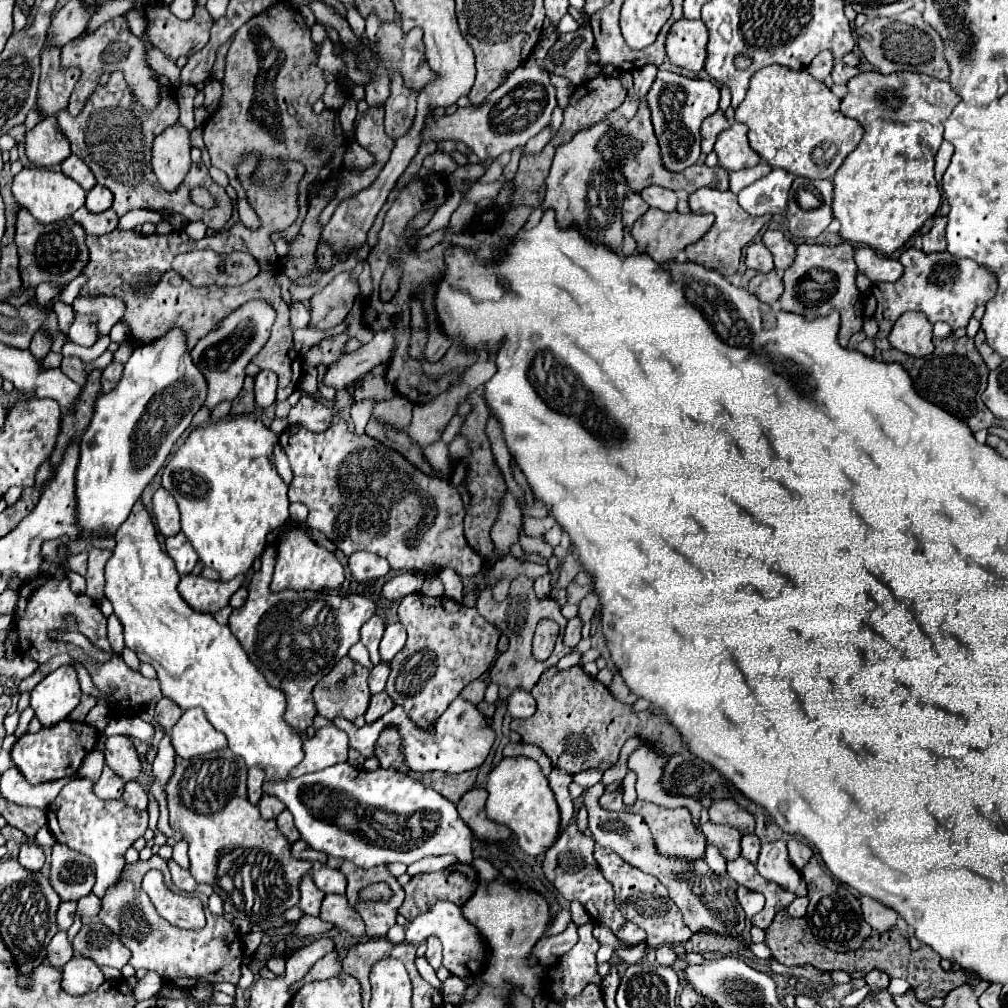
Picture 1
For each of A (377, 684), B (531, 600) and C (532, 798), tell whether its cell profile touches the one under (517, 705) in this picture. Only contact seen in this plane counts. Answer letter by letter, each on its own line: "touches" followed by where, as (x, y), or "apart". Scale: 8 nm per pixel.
A: apart
B: touches (517, 688)
C: apart

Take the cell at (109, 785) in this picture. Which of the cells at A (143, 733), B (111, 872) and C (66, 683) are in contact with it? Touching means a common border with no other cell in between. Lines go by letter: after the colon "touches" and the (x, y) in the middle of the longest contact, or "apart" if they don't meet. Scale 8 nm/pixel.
A: apart
B: touches (103, 798)
C: apart

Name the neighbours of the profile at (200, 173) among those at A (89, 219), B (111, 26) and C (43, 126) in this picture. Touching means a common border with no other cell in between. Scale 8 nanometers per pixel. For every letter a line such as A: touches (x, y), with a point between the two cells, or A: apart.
A: touches (115, 212)
B: touches (135, 94)
C: touches (64, 134)

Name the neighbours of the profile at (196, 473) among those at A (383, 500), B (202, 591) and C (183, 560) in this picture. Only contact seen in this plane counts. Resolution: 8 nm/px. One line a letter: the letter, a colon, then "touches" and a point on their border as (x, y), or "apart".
A: touches (287, 494)
B: touches (231, 578)
C: touches (191, 544)

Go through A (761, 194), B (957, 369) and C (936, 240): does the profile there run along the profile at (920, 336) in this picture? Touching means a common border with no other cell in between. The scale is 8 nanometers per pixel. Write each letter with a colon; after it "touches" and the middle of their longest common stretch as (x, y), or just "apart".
A: apart
B: touches (912, 355)
C: apart

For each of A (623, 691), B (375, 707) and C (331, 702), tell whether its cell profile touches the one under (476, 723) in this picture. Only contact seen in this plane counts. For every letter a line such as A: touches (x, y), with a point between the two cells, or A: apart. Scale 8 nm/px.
A: apart
B: touches (381, 716)
C: touches (343, 717)

